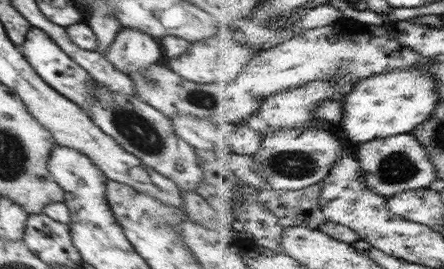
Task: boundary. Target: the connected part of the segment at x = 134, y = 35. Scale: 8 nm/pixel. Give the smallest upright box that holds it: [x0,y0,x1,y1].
[104,27,163,74]

